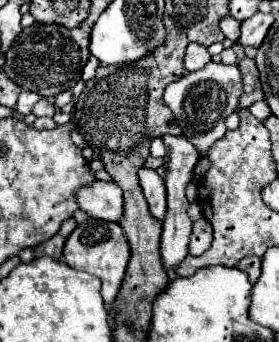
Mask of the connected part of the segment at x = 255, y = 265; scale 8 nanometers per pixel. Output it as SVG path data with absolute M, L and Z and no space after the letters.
M255 256L243 258L243 260L237 264L237 268L243 270L243 272L249 276L249 282L251 282L251 284L255 284L255 282L259 280L259 276L261 276L261 260L255 258Z

